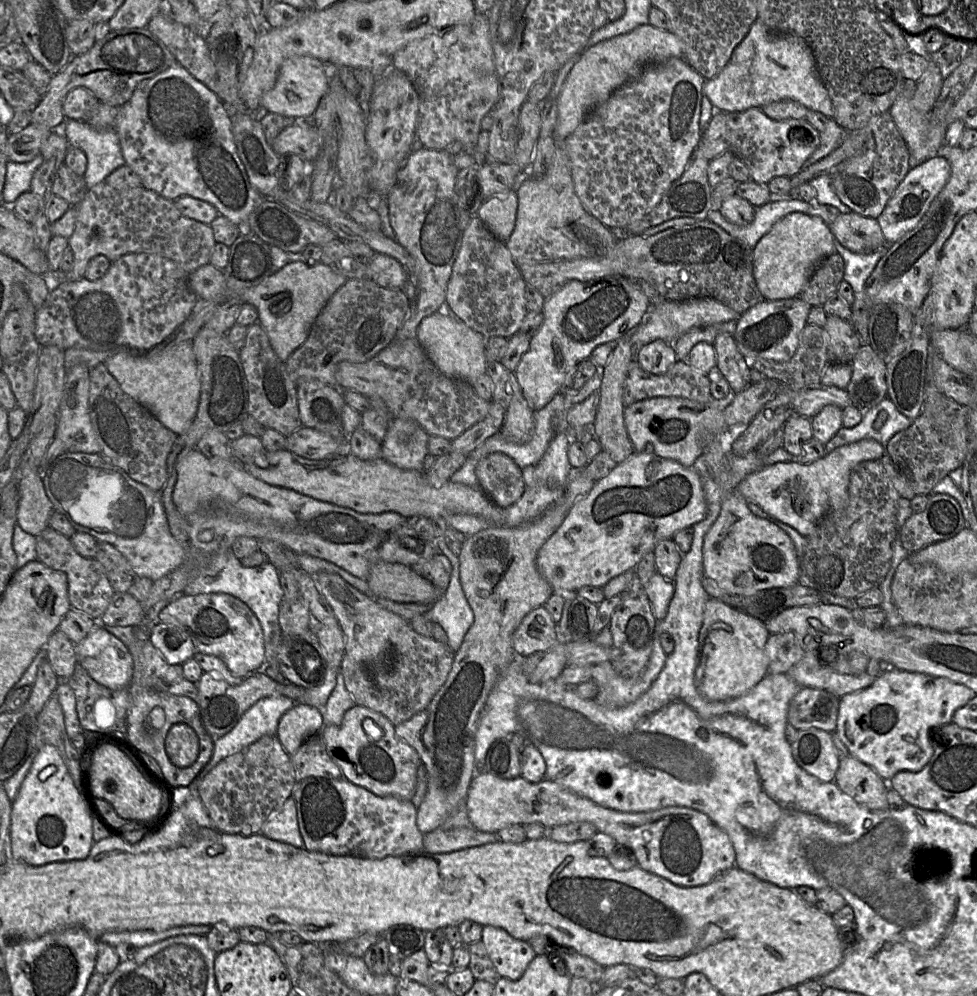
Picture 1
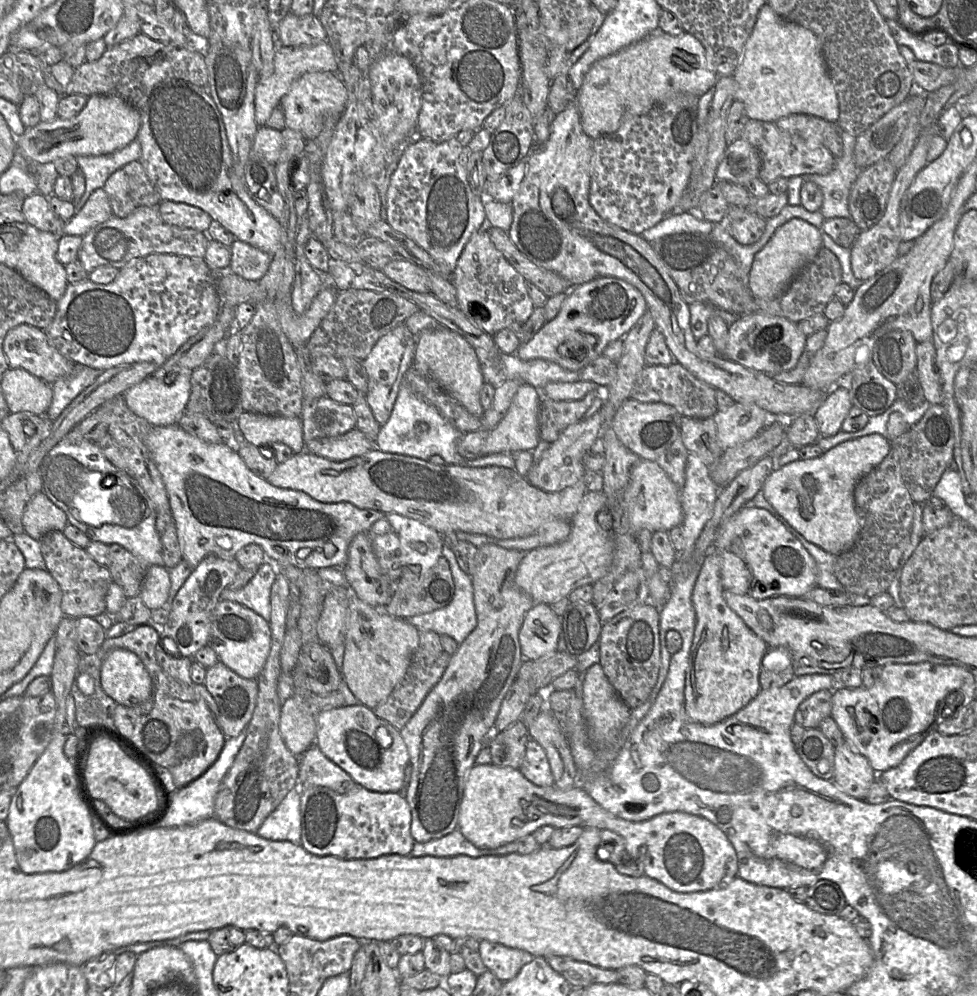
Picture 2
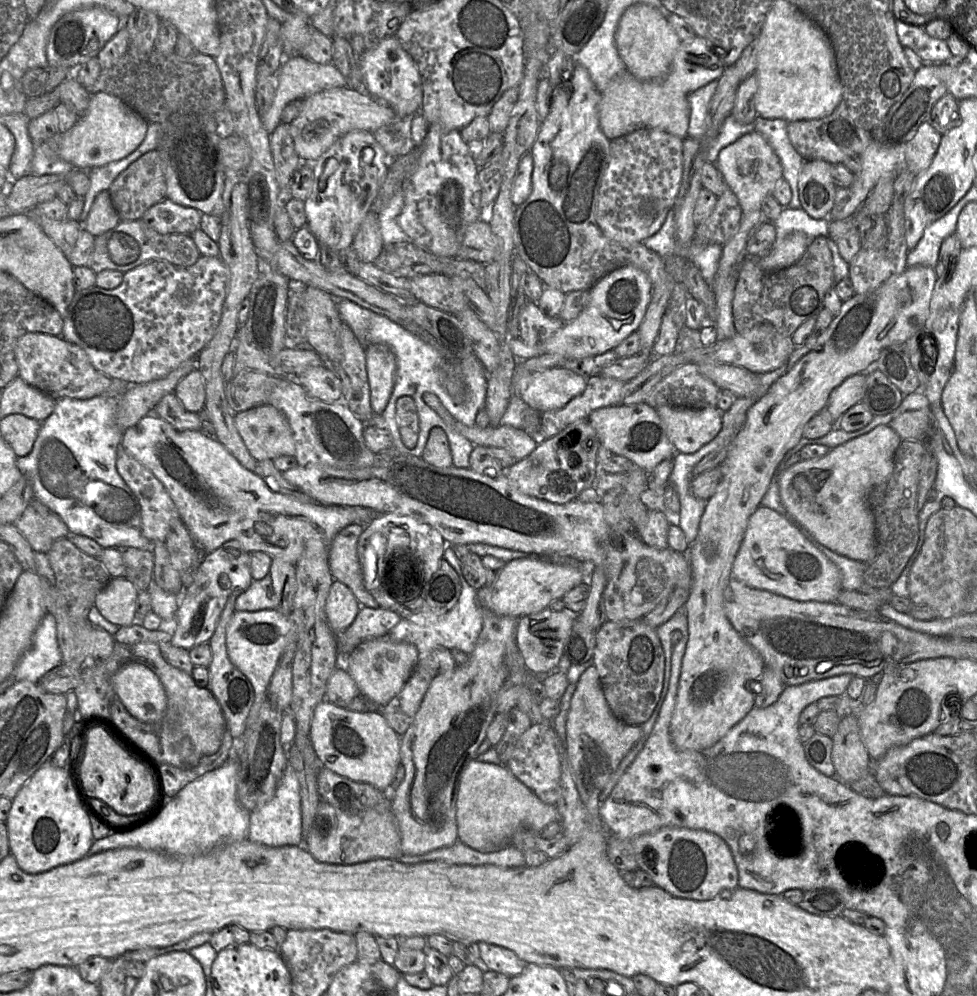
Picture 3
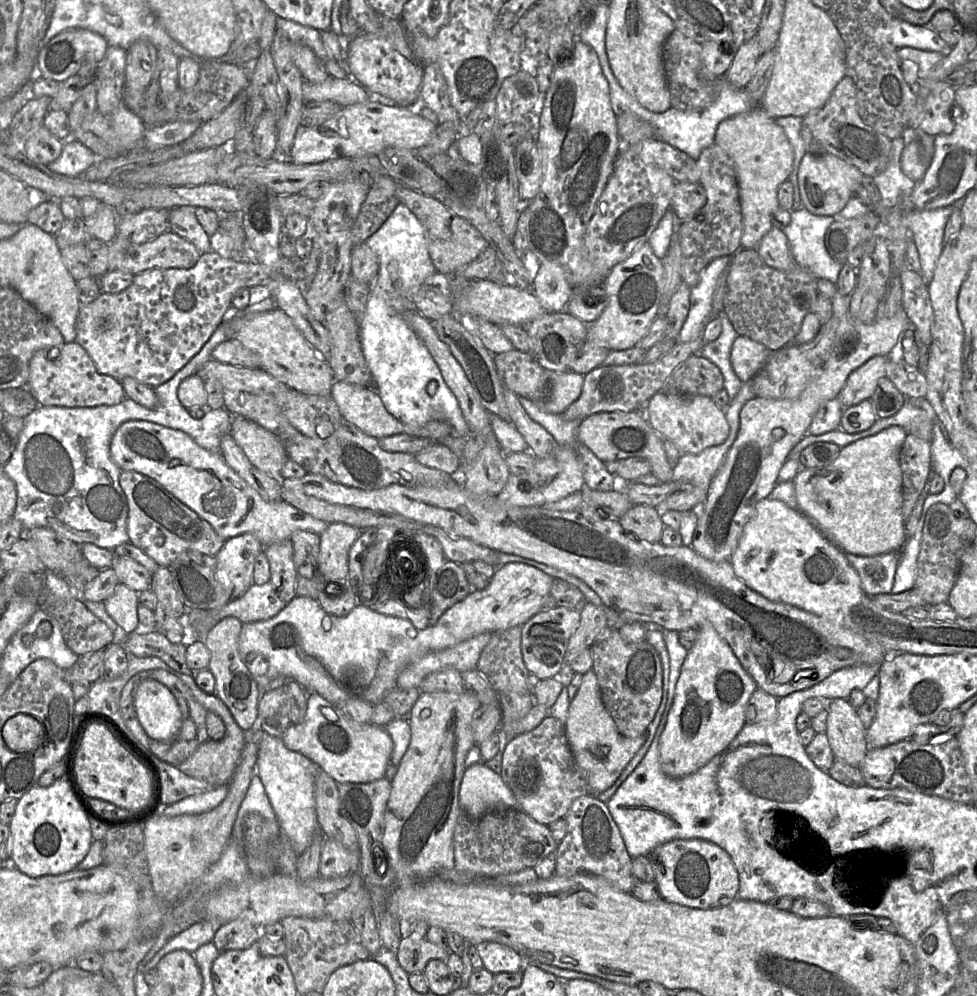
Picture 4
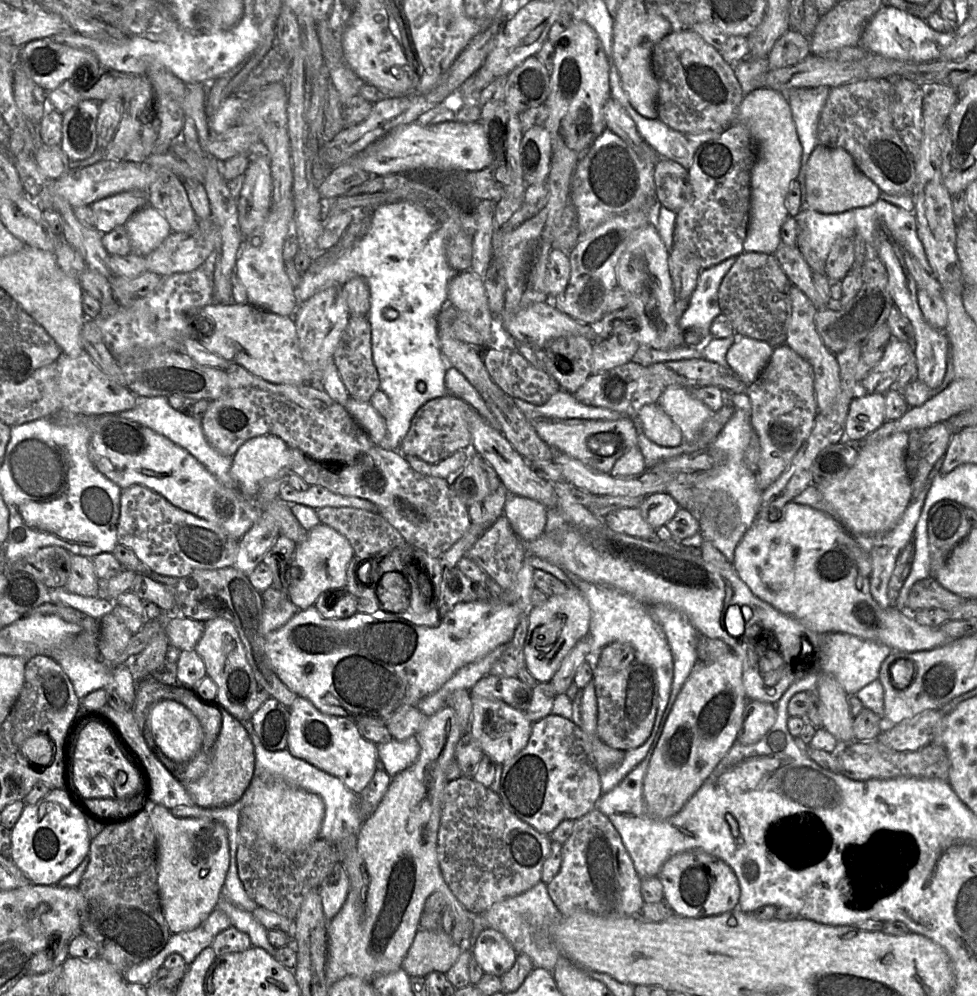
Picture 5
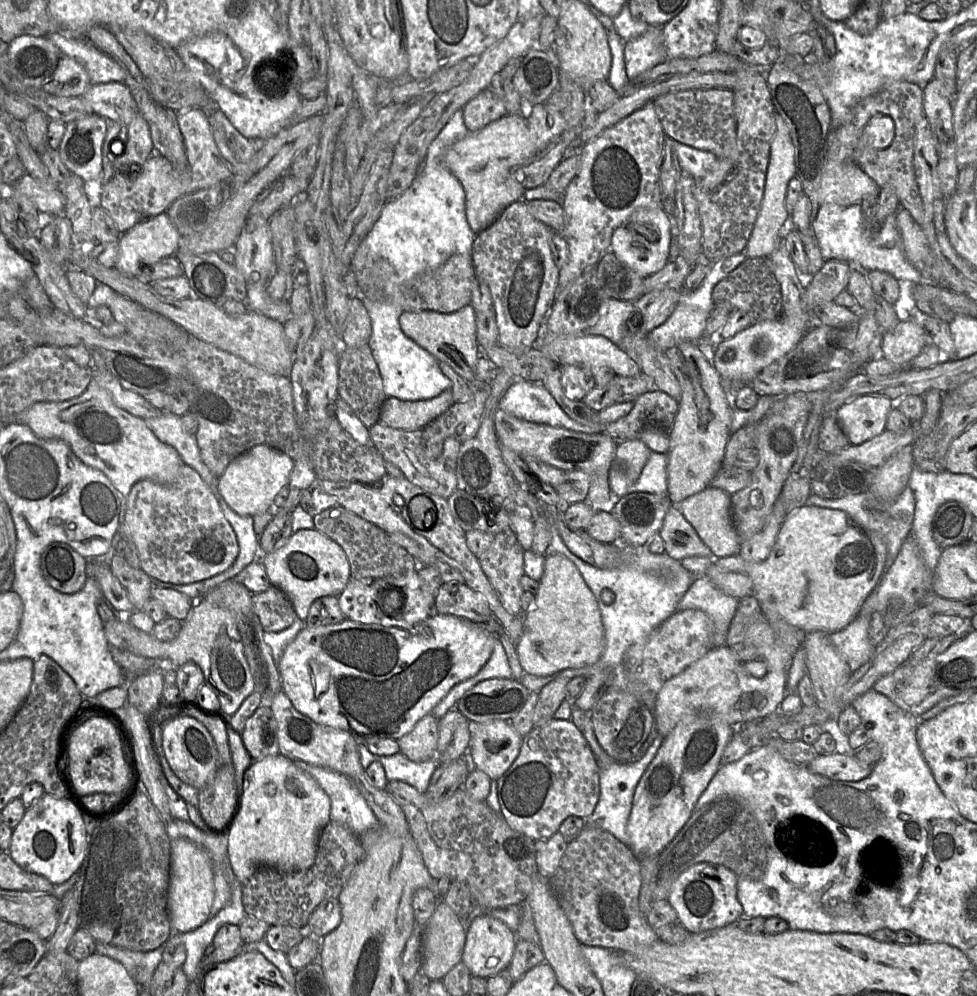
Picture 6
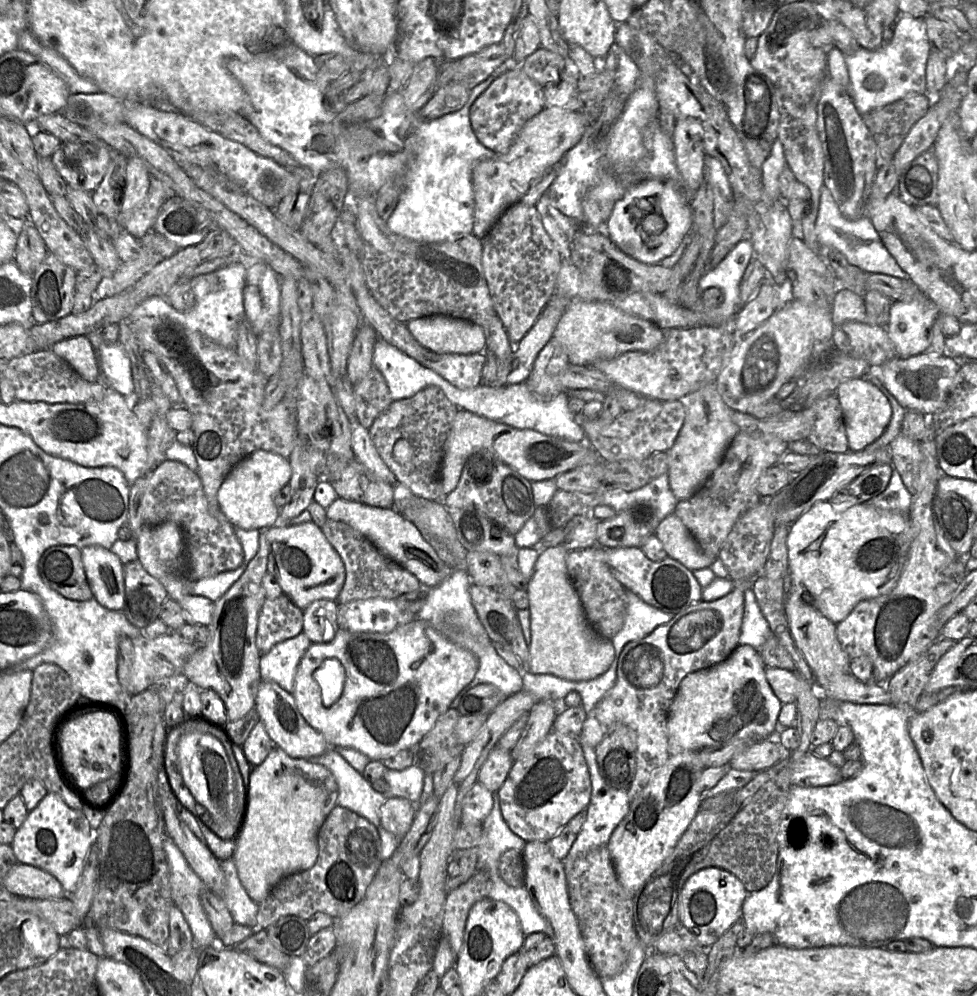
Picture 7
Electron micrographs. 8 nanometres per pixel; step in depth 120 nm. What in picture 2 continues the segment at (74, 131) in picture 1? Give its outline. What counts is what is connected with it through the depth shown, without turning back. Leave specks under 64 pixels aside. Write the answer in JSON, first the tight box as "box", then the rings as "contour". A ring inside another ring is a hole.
{"box":[76,140,141,211],"contour":[[[134,140],[126,147],[109,154],[99,156],[76,157],[79,169],[82,170],[85,179],[85,193],[76,204],[76,211],[85,205],[93,191],[103,188],[107,179],[117,170],[141,157],[141,146]]]}

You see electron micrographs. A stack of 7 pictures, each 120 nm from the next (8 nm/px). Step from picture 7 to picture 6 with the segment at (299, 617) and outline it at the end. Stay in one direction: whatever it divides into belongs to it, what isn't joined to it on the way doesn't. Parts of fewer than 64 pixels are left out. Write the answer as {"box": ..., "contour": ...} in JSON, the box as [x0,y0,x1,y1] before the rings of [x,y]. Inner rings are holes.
{"box":[252,585,299,632],"contour":[[[271,585],[265,592],[253,594],[252,603],[265,632],[283,631],[289,628],[299,618],[285,593],[274,585]]]}

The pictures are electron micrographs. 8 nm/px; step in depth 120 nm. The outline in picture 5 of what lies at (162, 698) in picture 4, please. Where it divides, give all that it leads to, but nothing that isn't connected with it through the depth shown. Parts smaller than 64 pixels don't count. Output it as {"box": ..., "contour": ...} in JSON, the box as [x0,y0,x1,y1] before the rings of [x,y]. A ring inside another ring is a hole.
{"box":[148,699,203,760],"contour":[[[163,699],[149,708],[148,725],[159,750],[168,759],[191,760],[202,748],[203,731],[183,704]]]}

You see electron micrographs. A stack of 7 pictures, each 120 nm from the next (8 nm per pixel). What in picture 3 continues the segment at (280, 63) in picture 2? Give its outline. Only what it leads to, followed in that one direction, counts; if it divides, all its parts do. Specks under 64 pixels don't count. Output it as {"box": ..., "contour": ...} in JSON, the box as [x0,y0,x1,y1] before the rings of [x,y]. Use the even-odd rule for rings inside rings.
{"box":[261,56,348,134],"contour":[[[303,56],[286,57],[279,68],[278,89],[275,92],[273,103],[261,117],[262,124],[270,134],[281,122],[280,118],[283,108],[291,101],[303,100],[323,90],[345,86],[348,86],[347,80],[333,62],[319,64]]]}

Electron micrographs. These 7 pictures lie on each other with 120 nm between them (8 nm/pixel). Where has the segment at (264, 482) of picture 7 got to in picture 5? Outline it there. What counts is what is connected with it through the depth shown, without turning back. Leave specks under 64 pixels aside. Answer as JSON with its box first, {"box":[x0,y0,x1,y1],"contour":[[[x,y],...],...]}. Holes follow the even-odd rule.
{"box":[231,434,290,498],"contour":[[[267,434],[245,442],[232,458],[231,476],[237,489],[256,498],[264,481],[290,473],[288,445],[278,436]]]}

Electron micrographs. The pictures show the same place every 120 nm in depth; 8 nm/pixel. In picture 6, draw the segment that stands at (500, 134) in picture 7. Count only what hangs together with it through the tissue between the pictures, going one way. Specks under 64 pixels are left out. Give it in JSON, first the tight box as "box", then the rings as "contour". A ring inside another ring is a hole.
{"box":[463,88,509,132],"contour":[[[488,88],[471,99],[463,108],[464,123],[470,132],[509,115],[503,102]]]}

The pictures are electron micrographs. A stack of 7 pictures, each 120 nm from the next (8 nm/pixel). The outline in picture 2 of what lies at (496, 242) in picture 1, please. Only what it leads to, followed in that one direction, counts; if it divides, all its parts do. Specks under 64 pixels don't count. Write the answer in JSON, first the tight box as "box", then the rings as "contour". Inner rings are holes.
{"box":[451,228,535,336],"contour":[[[485,228],[475,232],[469,239],[451,280],[460,311],[472,324],[491,336],[505,328],[516,334],[521,332],[535,309],[527,293],[525,279],[496,249]]]}

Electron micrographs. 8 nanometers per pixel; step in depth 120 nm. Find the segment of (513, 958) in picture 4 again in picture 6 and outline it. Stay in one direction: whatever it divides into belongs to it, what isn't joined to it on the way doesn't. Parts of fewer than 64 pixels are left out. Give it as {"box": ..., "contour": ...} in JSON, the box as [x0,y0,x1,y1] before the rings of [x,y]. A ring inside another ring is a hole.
{"box":[461,915,516,979],"contour":[[[479,915],[466,927],[461,961],[471,975],[487,979],[509,966],[516,943],[514,931],[504,922],[491,915]]]}

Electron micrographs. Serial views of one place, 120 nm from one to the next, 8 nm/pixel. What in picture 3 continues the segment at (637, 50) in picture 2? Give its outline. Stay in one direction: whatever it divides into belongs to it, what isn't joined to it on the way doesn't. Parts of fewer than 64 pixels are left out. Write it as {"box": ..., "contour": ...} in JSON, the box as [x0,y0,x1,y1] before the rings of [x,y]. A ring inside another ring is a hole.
{"box":[600,36,724,140],"contour":[[[696,36],[688,41],[680,41],[670,70],[662,79],[643,81],[627,71],[601,92],[600,128],[610,140],[641,128],[658,129],[685,139],[690,118],[688,95],[711,81],[718,80],[724,69],[715,48],[705,38]]]}

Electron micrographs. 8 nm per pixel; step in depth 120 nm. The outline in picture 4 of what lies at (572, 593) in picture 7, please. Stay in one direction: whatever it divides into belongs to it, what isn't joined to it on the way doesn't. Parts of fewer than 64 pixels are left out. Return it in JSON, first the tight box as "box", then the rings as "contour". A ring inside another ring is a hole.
{"box":[521,606,580,680],"contour":[[[556,606],[550,610],[540,611],[521,626],[521,651],[524,664],[530,674],[539,680],[557,678],[565,663],[566,648],[579,623],[580,609]]]}

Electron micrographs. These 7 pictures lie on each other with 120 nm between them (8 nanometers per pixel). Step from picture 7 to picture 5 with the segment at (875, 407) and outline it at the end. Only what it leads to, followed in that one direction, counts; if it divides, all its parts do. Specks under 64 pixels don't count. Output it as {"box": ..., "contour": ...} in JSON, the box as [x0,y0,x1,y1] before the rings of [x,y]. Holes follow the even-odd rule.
{"box":[845,393,885,441],"contour":[[[859,393],[849,406],[845,434],[849,440],[858,441],[877,430],[885,421],[884,393]]]}

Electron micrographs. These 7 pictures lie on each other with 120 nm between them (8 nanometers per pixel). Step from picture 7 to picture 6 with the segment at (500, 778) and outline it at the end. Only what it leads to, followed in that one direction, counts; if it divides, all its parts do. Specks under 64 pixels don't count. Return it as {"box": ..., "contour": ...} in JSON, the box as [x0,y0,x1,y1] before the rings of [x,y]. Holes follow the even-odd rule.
{"box":[467,720,523,780],"contour":[[[493,720],[470,723],[470,745],[467,755],[473,769],[498,780],[518,757],[523,738],[509,721]]]}

